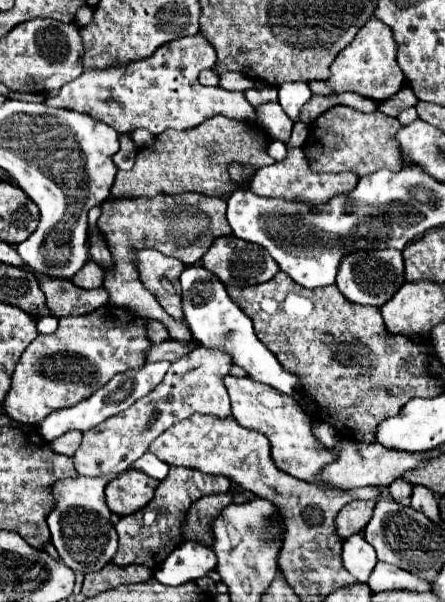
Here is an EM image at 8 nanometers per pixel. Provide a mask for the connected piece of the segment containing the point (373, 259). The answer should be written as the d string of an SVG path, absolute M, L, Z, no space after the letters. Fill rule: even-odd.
M369 250L369 252L355 252L343 258L339 274L337 274L337 288L341 294L355 302L355 304L369 304L369 306L383 306L393 294L403 286L405 270L403 270L403 256L399 250Z

